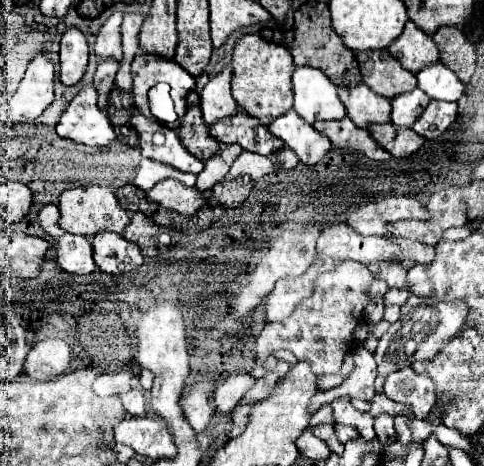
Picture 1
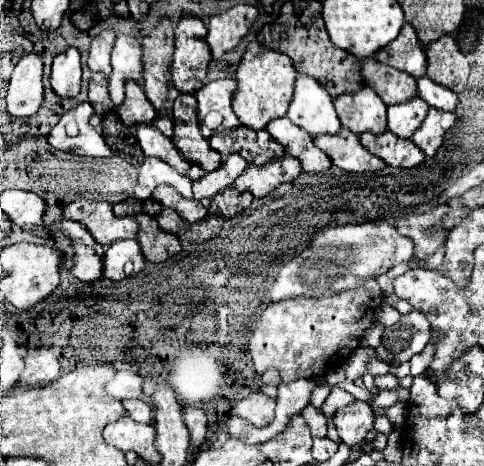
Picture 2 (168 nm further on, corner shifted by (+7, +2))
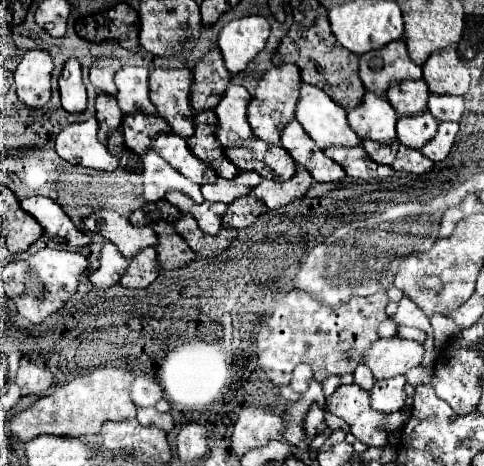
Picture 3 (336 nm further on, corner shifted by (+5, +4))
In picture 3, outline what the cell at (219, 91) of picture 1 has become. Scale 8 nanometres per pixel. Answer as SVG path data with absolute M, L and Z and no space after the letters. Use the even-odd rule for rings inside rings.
M230 84L220 104L214 108L220 120L216 138L224 148L242 146L246 144L246 140L254 138L252 128L248 124L248 116L246 116L246 108L250 100L252 100L252 94L246 88Z

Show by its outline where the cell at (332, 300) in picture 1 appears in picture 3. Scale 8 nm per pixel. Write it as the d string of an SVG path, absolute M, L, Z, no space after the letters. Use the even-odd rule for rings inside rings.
M292 290L276 302L274 312L258 330L258 362L276 386L288 386L292 370L298 364L310 364L318 382L324 382L332 374L352 374L362 364L362 352L380 338L378 324L388 318L386 304L386 292L378 292L330 308L316 302L304 290Z

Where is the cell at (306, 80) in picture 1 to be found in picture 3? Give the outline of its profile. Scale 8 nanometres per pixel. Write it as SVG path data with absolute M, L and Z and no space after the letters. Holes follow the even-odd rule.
M302 84L300 88L296 120L320 150L326 150L330 146L352 148L362 144L346 120L346 110L334 104L322 88L316 88L312 84Z

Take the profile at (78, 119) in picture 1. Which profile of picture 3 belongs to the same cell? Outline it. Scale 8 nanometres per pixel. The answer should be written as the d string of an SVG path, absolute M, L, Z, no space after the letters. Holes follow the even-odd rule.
M90 118L82 124L66 126L56 138L56 152L70 164L80 164L92 170L112 172L118 168L118 160L98 140L98 122Z

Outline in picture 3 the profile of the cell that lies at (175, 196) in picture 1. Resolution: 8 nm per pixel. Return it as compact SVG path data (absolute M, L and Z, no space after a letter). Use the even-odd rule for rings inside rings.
M168 192L166 194L166 200L170 204L174 204L176 208L180 208L182 214L190 214L198 220L198 226L202 228L202 232L210 234L210 236L216 236L222 228L222 216L226 212L226 204L220 204L220 202L194 202L190 200L186 194L182 192Z

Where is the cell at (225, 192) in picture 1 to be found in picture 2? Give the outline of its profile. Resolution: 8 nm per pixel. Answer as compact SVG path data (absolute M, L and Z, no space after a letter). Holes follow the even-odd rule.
M228 186L228 190L222 190L220 194L216 194L216 198L212 198L208 210L210 214L220 214L224 218L230 218L248 208L252 198L254 196L250 196L248 192L238 192L234 186Z

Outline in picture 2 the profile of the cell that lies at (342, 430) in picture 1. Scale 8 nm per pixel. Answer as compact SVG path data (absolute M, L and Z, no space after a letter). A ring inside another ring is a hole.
M358 400L350 406L340 408L334 414L334 426L336 426L342 442L348 446L362 442L366 438L366 434L370 432L372 422L374 422L372 408L364 402L358 402Z

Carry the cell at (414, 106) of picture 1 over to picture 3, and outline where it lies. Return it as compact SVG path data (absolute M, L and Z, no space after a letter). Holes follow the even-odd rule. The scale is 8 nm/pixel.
M422 112L416 116L402 116L398 118L398 140L400 144L420 150L424 144L428 144L436 130L438 130L438 122L434 120L434 116L430 116L430 112Z

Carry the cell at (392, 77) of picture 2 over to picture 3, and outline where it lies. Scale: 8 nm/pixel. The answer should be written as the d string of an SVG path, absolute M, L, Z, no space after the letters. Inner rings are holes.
M404 80L400 84L394 84L386 94L390 106L396 110L398 116L424 112L428 96L430 90L424 80Z

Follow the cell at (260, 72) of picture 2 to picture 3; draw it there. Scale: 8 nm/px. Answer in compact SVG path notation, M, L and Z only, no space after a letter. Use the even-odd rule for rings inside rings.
M282 64L282 66L272 66L264 78L258 82L258 88L254 92L254 100L248 106L248 122L254 130L254 136L268 142L268 144L280 144L280 134L282 128L294 120L296 112L296 102L298 102L298 92L302 86L300 72L294 64Z

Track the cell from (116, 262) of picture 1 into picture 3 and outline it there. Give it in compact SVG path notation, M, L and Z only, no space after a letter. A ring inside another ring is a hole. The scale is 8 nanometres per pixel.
M144 248L130 260L130 268L122 276L120 284L124 288L148 288L160 274L158 256L154 248Z

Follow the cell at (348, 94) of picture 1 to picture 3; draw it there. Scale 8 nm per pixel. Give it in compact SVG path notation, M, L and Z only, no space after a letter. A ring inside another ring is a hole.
M366 92L360 106L348 110L348 122L362 140L392 144L396 140L396 112L388 100Z

